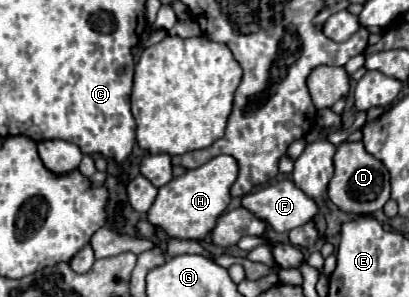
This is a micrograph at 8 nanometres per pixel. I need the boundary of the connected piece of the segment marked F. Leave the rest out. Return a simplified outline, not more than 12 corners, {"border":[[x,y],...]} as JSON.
{"border":[[289,179],[243,195],[241,207],[277,233],[319,211]]}

